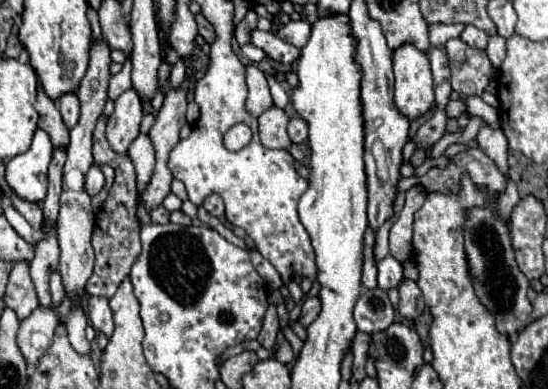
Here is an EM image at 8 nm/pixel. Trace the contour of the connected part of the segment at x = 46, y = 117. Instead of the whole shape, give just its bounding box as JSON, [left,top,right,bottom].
[34,88,68,148]

